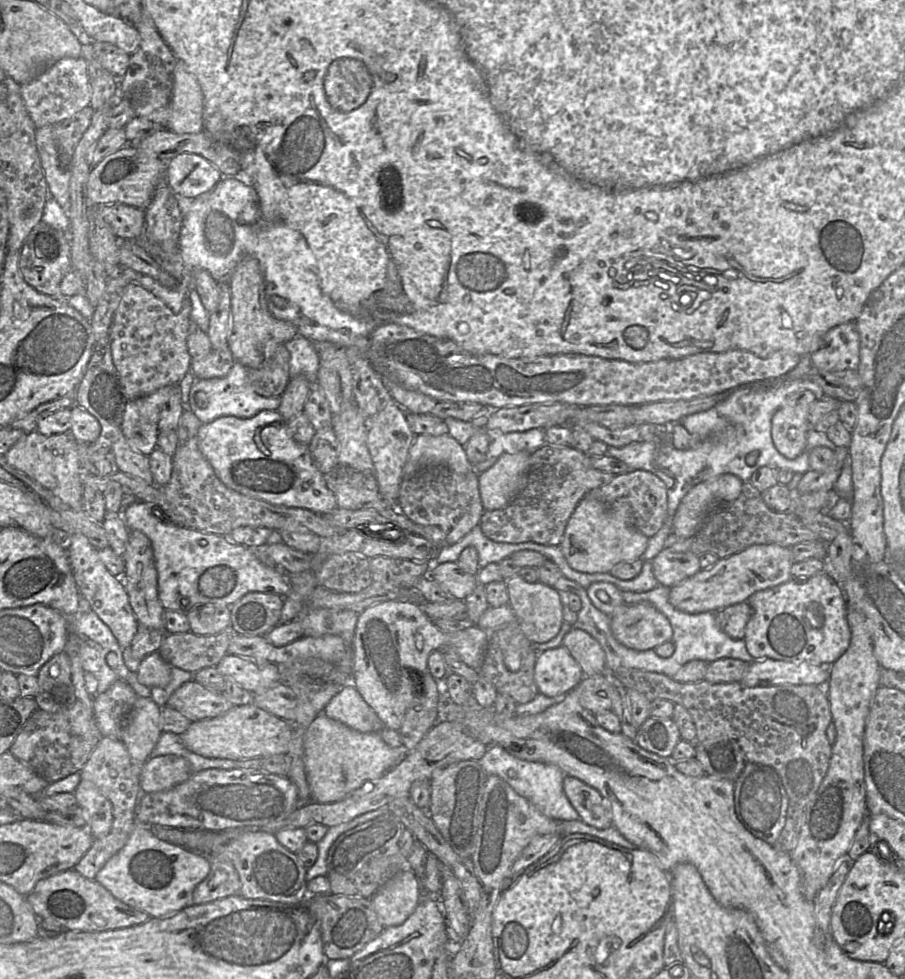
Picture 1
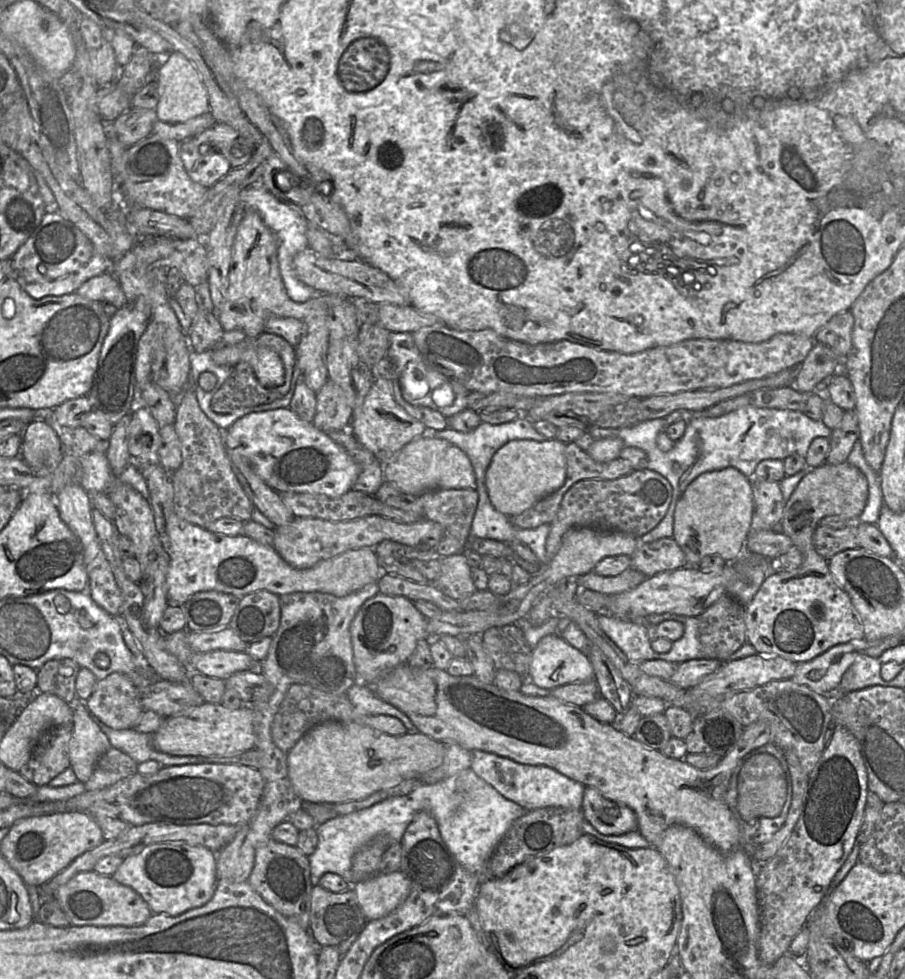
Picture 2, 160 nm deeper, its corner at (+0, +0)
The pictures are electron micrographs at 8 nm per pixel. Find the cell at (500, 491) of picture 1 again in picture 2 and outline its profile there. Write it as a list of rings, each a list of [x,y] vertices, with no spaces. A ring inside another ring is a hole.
[[[530,439],[512,440],[500,447],[493,455],[485,475],[488,496],[494,508],[506,516],[521,514],[534,506],[542,498],[560,489],[566,479],[565,444],[557,439],[534,441]]]

